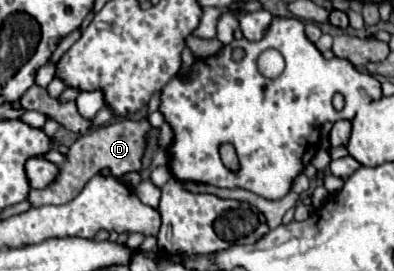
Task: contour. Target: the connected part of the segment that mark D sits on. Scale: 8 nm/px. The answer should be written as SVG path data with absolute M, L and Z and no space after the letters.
M118 119L114 125L106 125L100 129L90 131L88 135L80 137L66 153L66 161L60 165L60 173L58 179L54 179L54 183L50 183L50 187L40 189L32 189L28 195L28 203L32 207L42 207L42 205L60 205L60 203L68 203L72 201L82 187L88 183L88 179L92 179L96 173L100 173L102 169L108 169L112 177L120 179L126 173L134 173L140 171L140 157L142 157L142 147L140 147L140 139L146 137L146 133L150 131L150 125L146 119L142 121L130 121L130 119Z

